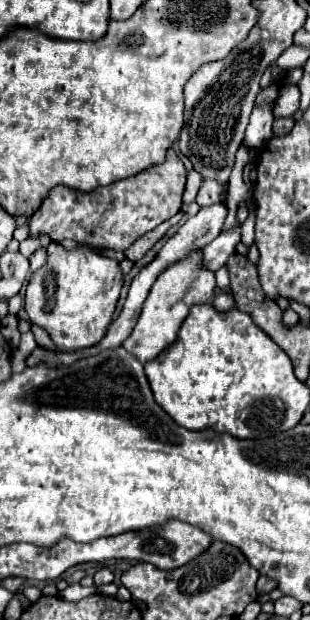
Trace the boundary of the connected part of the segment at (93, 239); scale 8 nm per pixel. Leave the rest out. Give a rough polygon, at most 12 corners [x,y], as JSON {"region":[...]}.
{"region":[[184,163],[52,189],[30,233],[126,251],[180,211]]}

